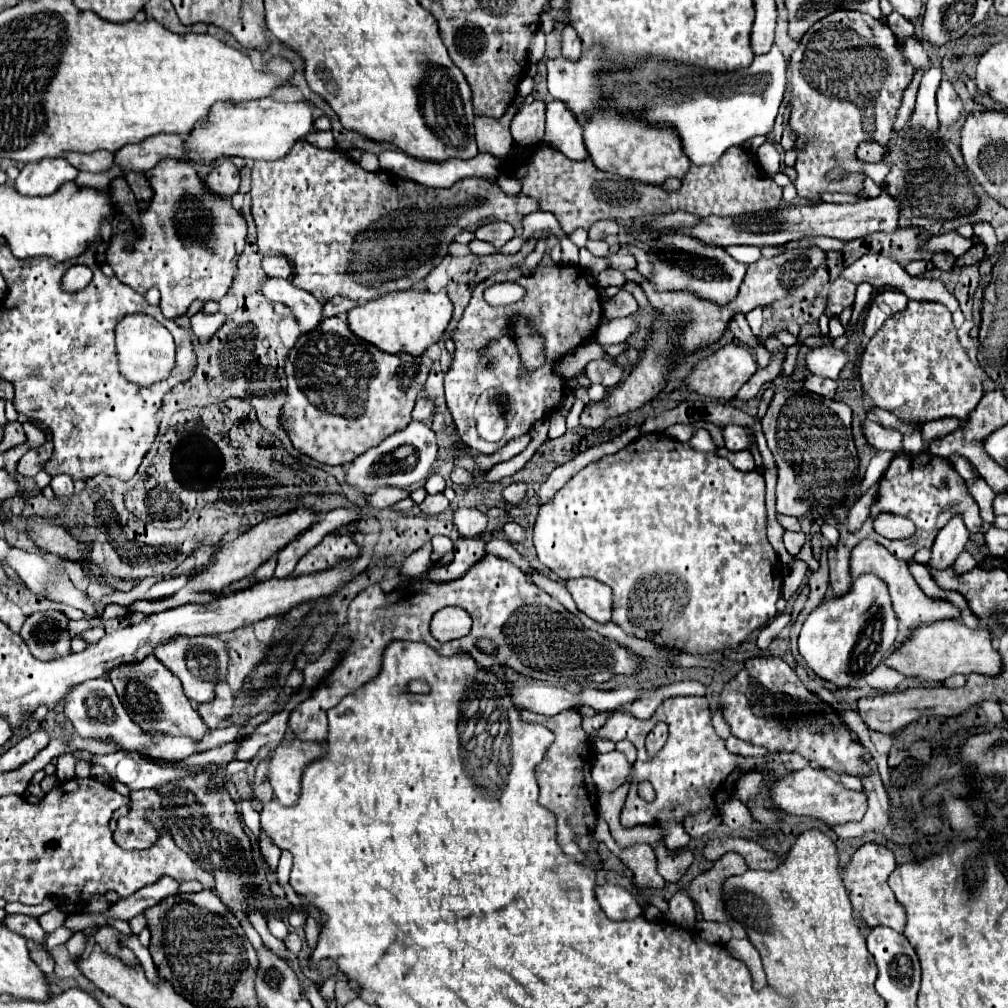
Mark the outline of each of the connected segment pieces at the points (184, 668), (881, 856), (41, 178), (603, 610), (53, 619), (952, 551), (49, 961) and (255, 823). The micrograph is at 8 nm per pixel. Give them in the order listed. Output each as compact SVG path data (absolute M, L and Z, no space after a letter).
M196 636L196 638L176 638L168 644L162 644L156 648L156 658L162 660L162 664L180 678L184 686L184 694L194 702L208 702L214 698L214 688L218 682L224 680L228 670L228 654L224 650L224 642L220 636Z
M864 844L856 850L852 860L842 868L842 880L848 890L852 908L854 908L854 920L858 924L864 924L868 928L874 926L890 926L899 933L904 932L904 908L896 902L894 892L886 884L888 876L892 874L896 864L894 852L880 844Z
M44 158L40 162L26 164L20 170L14 188L26 196L48 196L54 194L60 184L70 182L78 176L78 170L66 158Z
M574 578L566 582L576 608L596 622L610 622L612 616L612 590L594 578Z
M38 612L26 618L20 636L28 644L32 656L40 660L56 660L70 654L68 618L60 612Z
M954 516L936 536L934 546L932 546L932 558L930 558L930 568L944 570L954 566L956 558L966 550L966 542L970 538L968 528L964 526L960 516Z
M44 948L32 950L32 952L30 952L30 958L38 964L38 968L40 968L46 976L52 976L52 972L54 972L54 958L52 958L52 954L50 954L48 950L44 950Z
M243 799L239 802L242 808L241 816L243 816L246 826L255 835L257 843L260 841L260 814L252 808L249 800Z

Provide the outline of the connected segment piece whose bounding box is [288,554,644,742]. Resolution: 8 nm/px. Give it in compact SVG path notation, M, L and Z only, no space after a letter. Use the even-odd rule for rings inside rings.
M492 554L478 560L458 580L410 582L400 590L384 594L384 598L386 604L376 610L370 610L370 606L360 608L358 598L352 600L348 620L340 630L340 634L348 634L350 638L340 664L324 682L320 682L312 698L302 702L290 716L288 724L300 740L324 742L324 736L328 736L328 708L334 708L344 696L348 696L348 692L356 692L356 688L362 688L372 676L376 676L376 672L380 672L384 648L392 640L424 642L444 656L466 650L484 670L508 666L524 676L544 682L608 682L614 676L636 676L644 666L644 660L630 648L588 630L578 616L568 612L558 600L532 584L520 568ZM446 606L464 608L472 618L472 630L464 638L440 644L430 634L430 620ZM478 638L492 638L498 644L496 654L482 654L474 644Z

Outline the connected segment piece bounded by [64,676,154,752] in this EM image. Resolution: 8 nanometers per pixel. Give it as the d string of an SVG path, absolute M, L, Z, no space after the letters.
M108 676L86 680L84 684L76 684L68 696L64 696L64 716L74 724L76 732L84 738L88 736L102 736L112 738L116 744L120 744L126 752L140 752L142 748L150 746L154 740L154 734L142 734L142 730L130 720L128 712L120 704L120 698L116 696L116 690Z

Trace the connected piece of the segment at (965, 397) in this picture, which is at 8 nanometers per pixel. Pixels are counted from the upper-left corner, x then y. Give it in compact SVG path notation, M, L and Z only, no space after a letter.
M910 300L904 312L884 322L882 328L866 344L858 374L864 386L864 392L874 400L878 408L884 408L896 414L900 420L908 424L916 424L916 426L922 426L930 420L938 420L946 416L956 416L964 422L982 398L982 382L976 376L976 366L970 362L966 350L958 342L956 326L952 322L950 310L938 302Z

